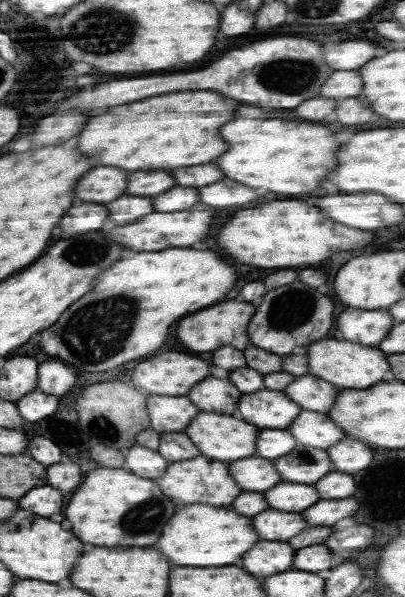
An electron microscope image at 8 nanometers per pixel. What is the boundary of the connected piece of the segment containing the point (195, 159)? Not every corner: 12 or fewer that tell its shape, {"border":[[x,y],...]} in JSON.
{"border":[[183,92],[91,118],[79,150],[121,170],[225,152],[241,102]]}

